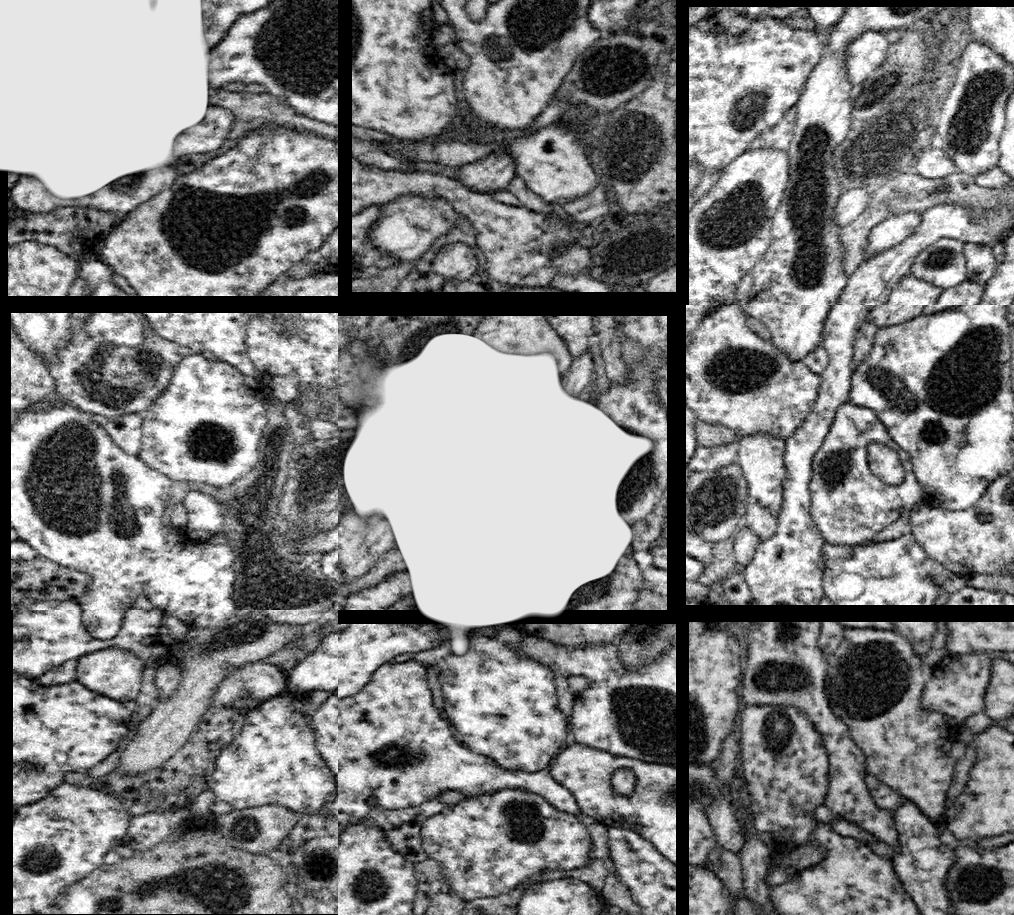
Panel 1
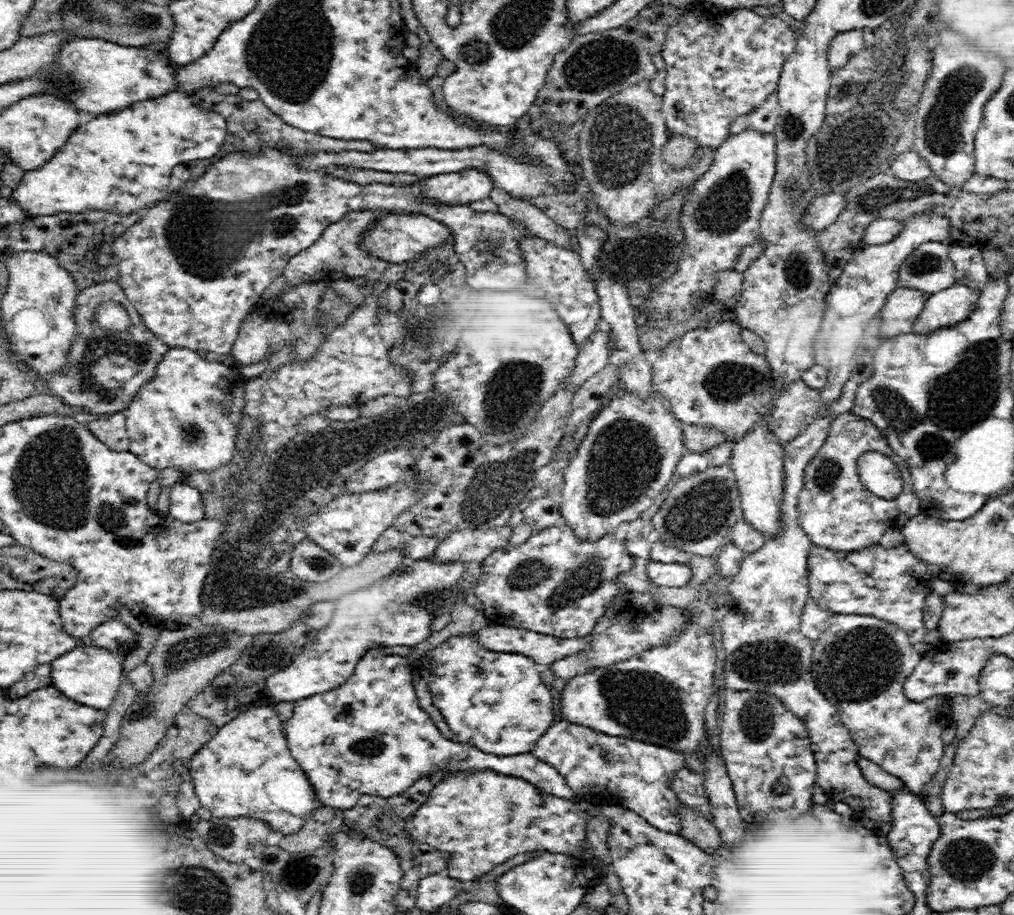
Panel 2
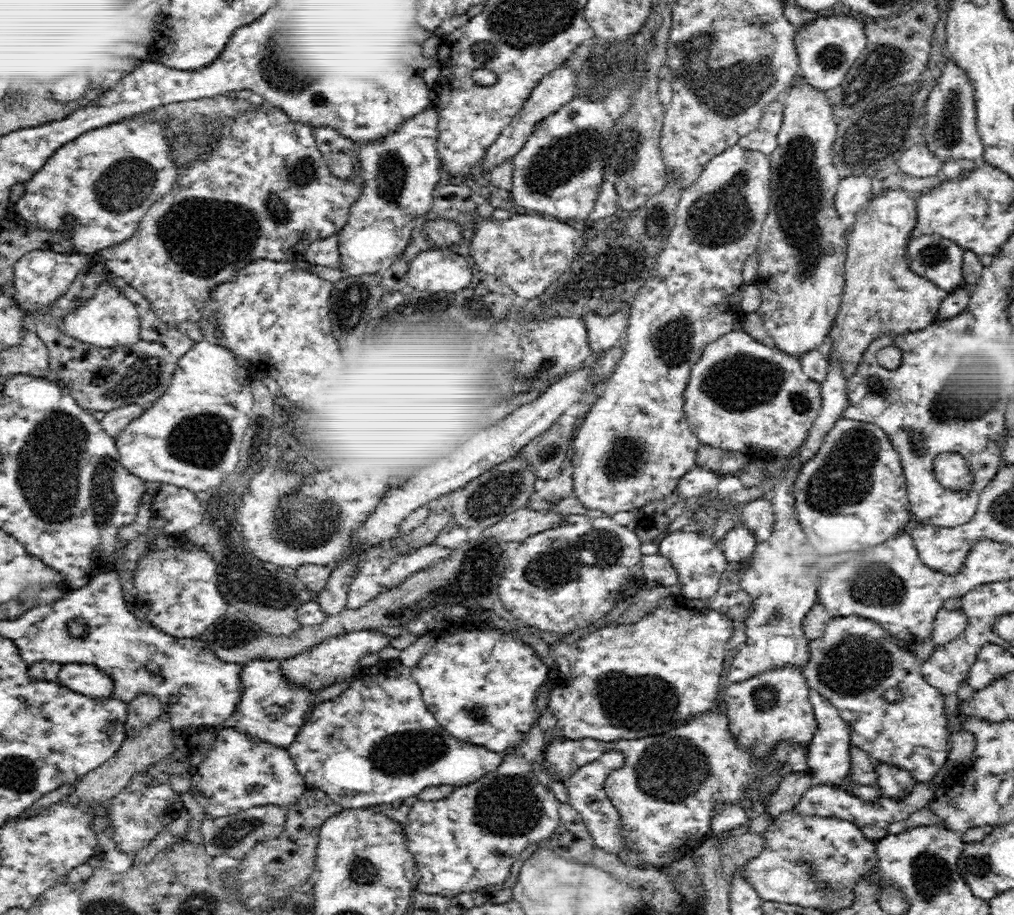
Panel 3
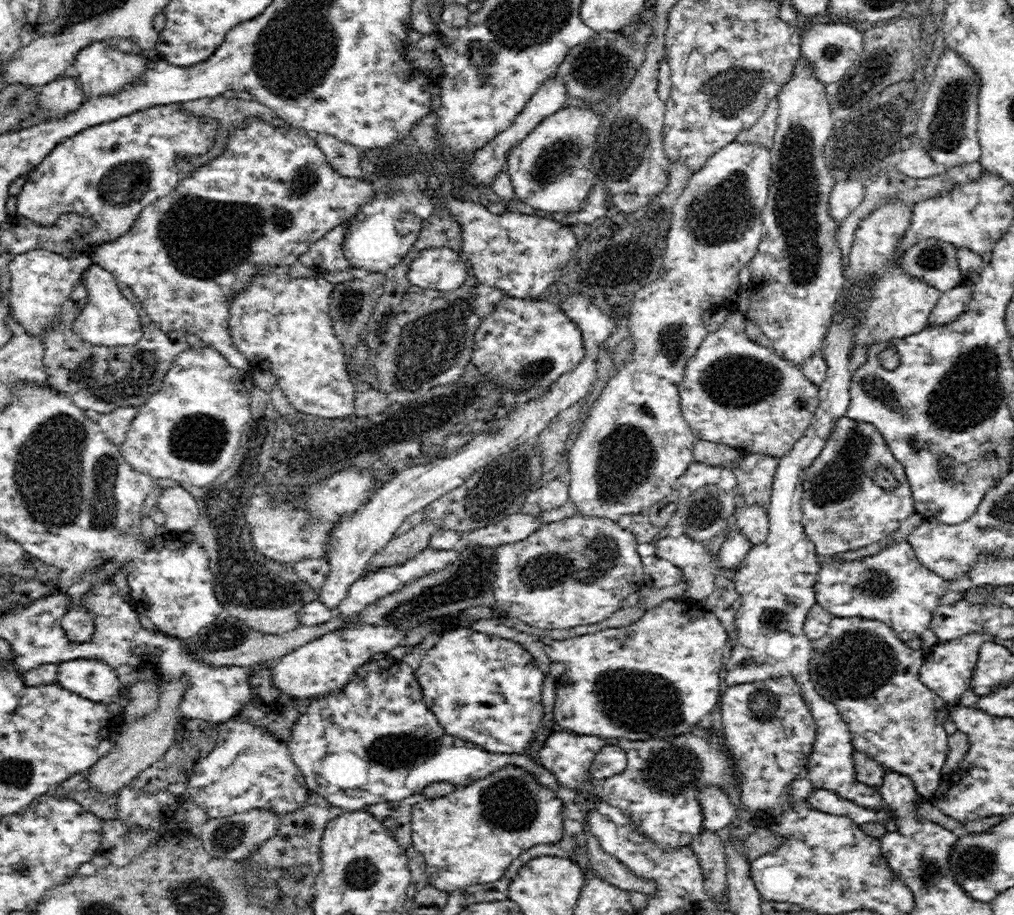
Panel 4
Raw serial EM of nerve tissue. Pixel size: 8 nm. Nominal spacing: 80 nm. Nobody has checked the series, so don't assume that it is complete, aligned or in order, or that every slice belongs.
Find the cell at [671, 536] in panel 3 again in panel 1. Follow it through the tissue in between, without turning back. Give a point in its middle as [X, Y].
[690, 544]

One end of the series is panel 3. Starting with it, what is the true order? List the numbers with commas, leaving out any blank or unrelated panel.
3, 4, 1, 2

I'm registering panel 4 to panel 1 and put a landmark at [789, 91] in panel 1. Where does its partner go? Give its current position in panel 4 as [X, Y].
[770, 80]

